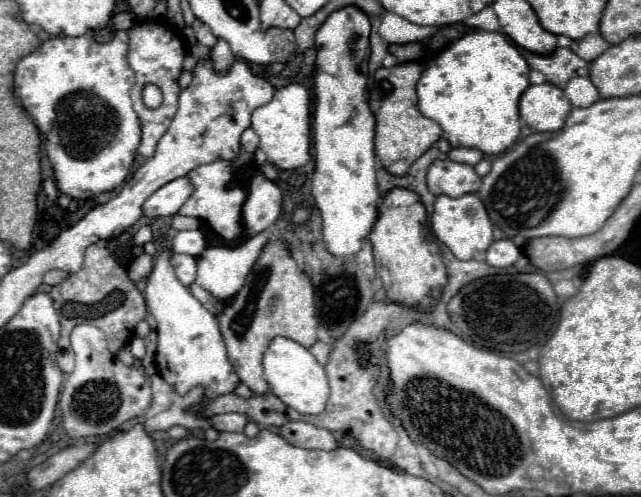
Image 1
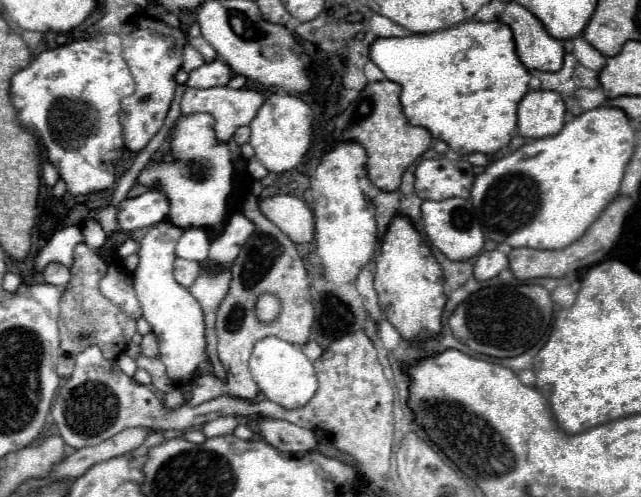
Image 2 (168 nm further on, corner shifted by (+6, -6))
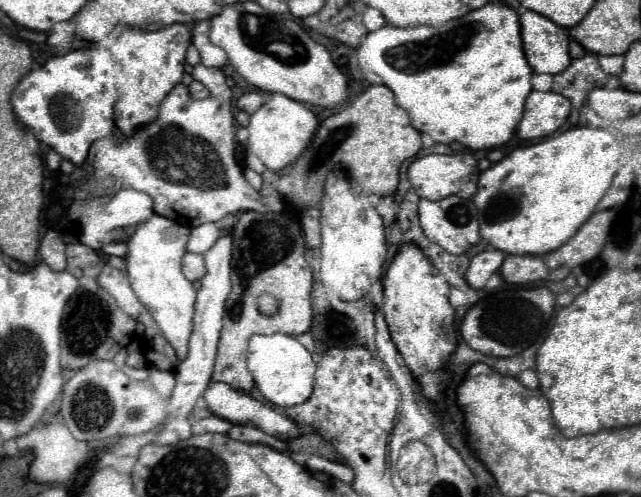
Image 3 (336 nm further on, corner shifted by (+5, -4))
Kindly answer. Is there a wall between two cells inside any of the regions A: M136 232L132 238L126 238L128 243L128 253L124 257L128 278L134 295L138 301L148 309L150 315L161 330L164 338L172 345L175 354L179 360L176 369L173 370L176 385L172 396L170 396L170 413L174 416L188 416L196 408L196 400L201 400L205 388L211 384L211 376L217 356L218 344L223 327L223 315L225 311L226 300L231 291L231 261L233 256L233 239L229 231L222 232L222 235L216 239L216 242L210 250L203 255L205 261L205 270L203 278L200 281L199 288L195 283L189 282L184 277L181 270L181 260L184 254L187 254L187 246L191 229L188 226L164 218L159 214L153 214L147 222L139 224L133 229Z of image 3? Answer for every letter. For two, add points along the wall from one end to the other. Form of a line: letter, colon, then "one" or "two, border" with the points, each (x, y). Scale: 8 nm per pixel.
A: two, border (198, 288), (196, 290), (192, 318), (193, 327), (189, 335), (187, 355), (179, 361)

